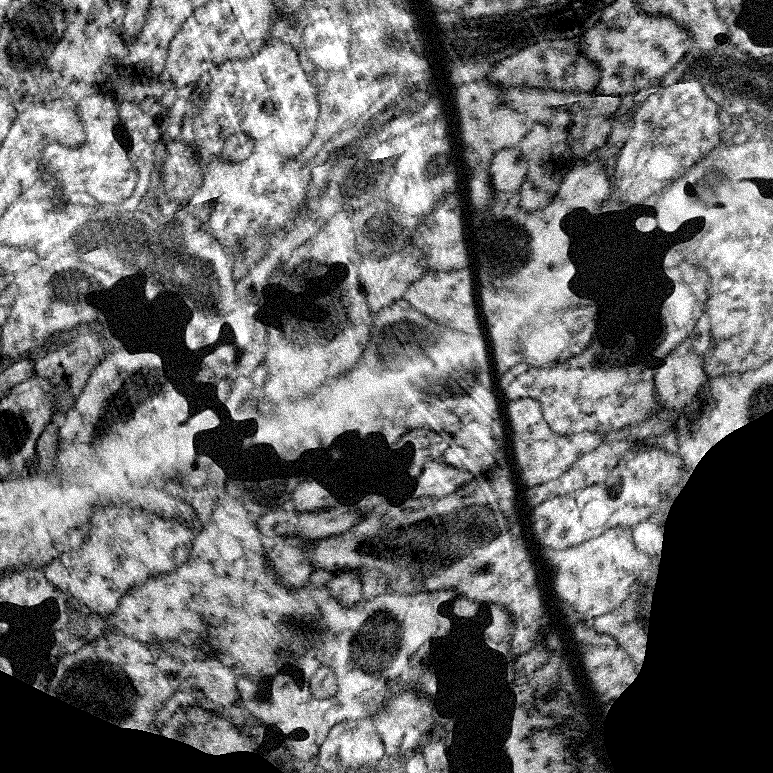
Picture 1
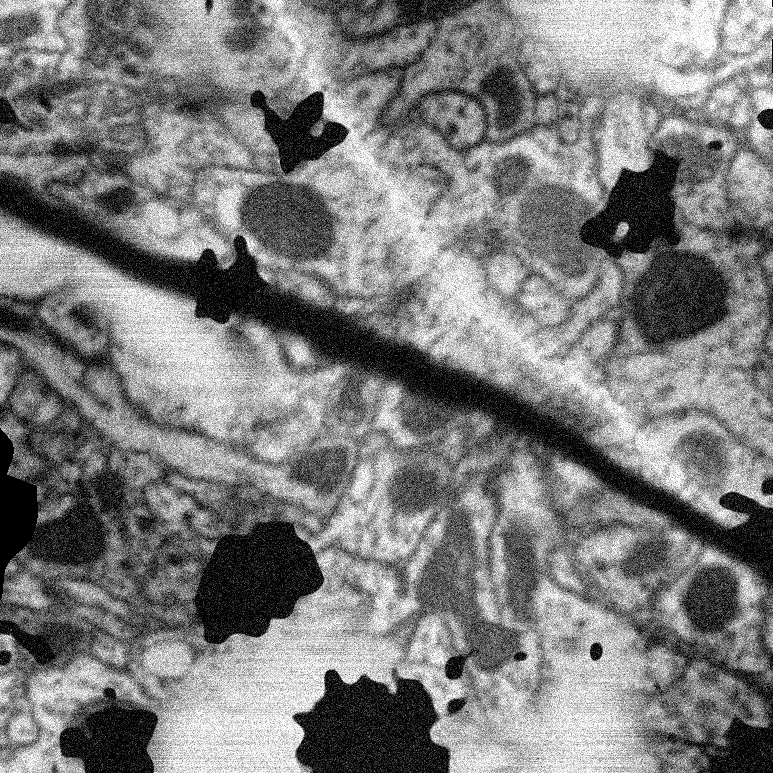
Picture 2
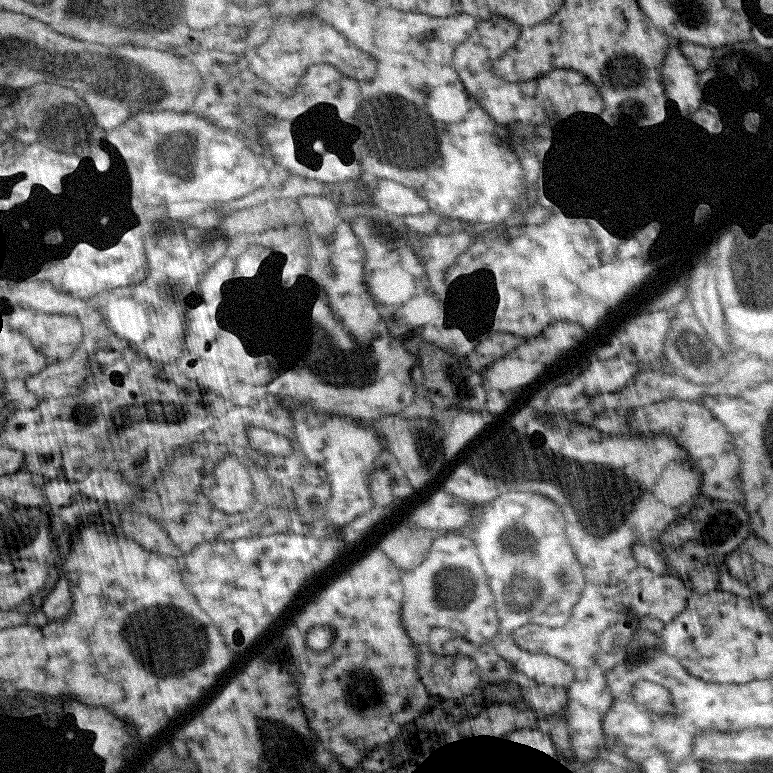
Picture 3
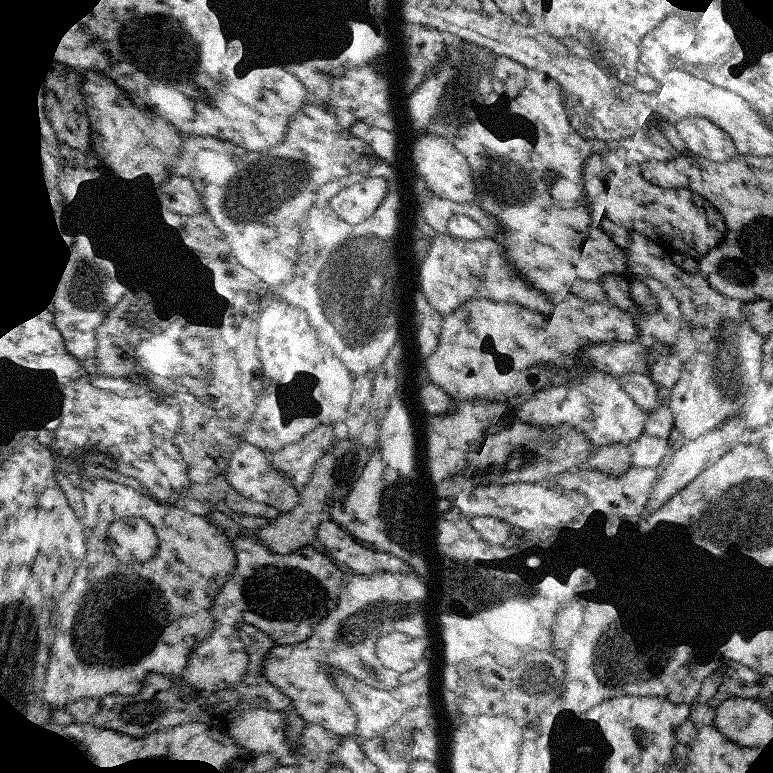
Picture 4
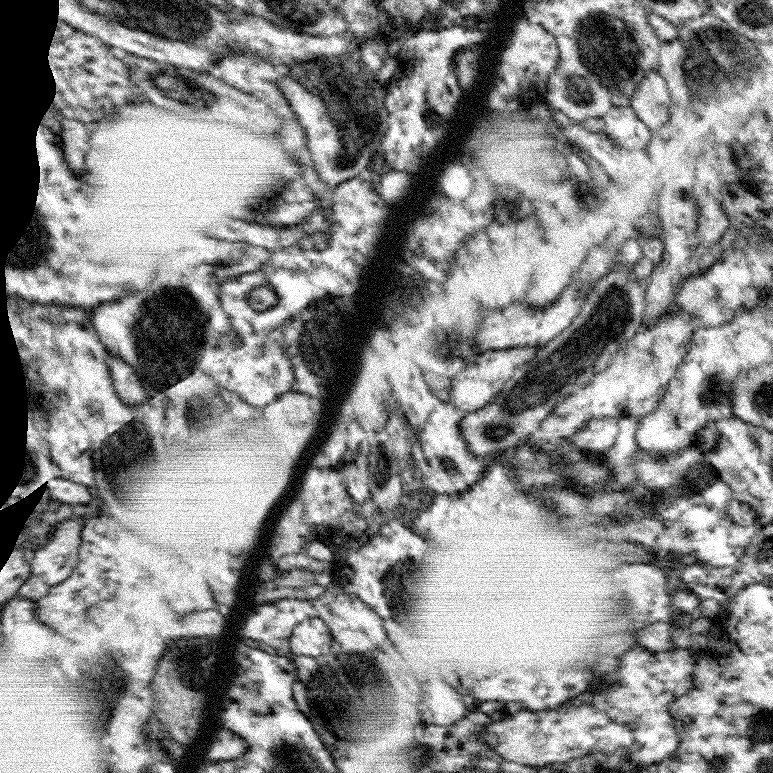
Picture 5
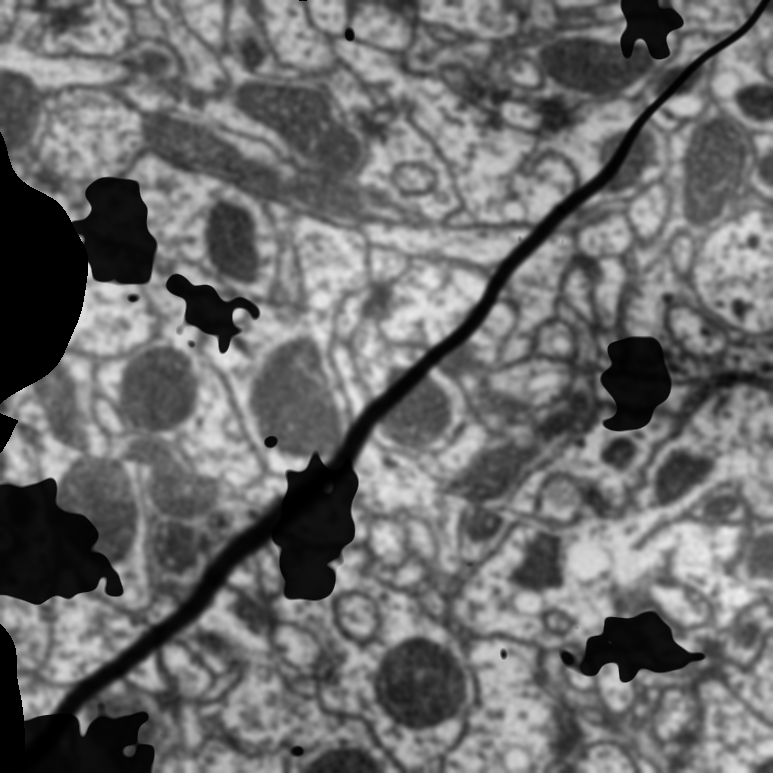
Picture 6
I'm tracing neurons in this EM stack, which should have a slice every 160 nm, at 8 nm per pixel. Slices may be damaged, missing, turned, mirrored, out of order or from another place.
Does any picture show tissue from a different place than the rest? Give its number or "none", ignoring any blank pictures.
none

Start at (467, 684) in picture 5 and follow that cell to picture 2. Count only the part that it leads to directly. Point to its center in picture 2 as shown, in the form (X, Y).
(447, 583)

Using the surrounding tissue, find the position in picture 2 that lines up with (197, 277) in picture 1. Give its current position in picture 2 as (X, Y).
(457, 514)

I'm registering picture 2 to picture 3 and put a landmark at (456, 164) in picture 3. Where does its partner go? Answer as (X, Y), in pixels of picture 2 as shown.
(349, 244)

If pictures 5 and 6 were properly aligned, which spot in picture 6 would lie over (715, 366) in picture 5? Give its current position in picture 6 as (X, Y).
(669, 473)

